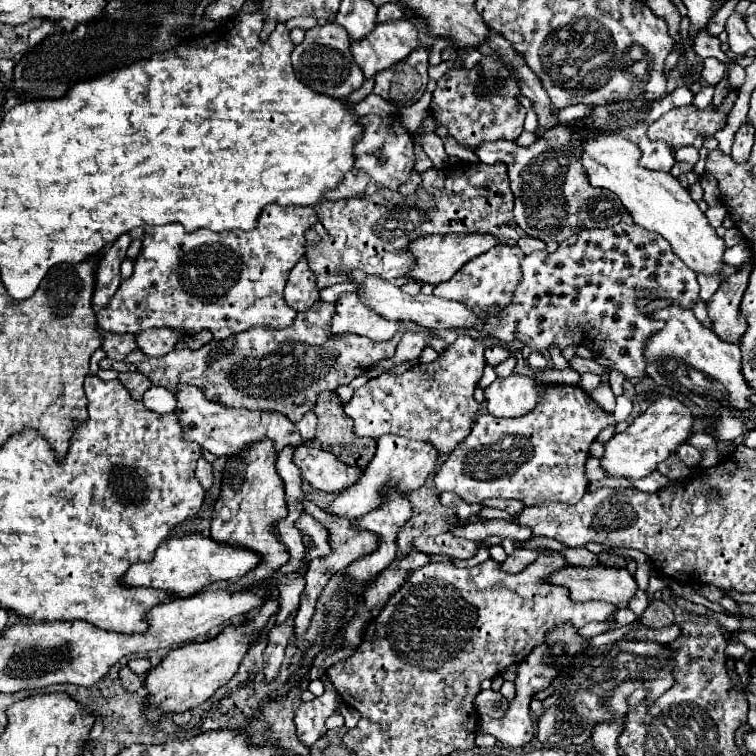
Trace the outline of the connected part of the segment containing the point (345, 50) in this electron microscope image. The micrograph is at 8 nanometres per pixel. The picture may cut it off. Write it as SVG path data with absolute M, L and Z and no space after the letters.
M327 23L323 27L309 29L305 33L305 41L301 45L297 45L291 55L297 79L317 93L323 93L323 95L329 95L335 99L347 97L357 87L361 87L361 83L365 81L365 77L361 75L361 69L357 67L357 63L351 55L349 45L351 45L351 41L349 41L347 31L337 23Z

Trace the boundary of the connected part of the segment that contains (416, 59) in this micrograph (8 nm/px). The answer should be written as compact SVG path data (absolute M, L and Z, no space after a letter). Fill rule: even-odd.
M419 47L407 59L395 63L391 69L377 73L373 93L397 109L417 103L425 93L425 85L429 83L427 57L429 51L425 47Z

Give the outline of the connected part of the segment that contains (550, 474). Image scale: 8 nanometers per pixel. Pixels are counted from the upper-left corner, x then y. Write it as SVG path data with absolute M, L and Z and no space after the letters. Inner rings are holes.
M549 385L541 389L537 405L523 417L499 419L489 413L477 415L471 433L451 451L441 471L435 475L437 491L451 491L467 503L481 503L483 499L519 499L525 505L543 503L567 503L575 505L587 491L585 461L589 459L589 445L595 441L599 431L615 425L615 417L605 413L591 397L577 385Z

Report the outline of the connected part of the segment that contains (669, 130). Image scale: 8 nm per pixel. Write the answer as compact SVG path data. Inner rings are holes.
M731 89L725 101L717 109L713 105L709 105L703 111L695 109L695 105L677 107L665 113L655 123L651 123L651 127L647 129L647 135L649 139L663 139L673 149L693 145L697 135L713 137L719 129L725 127L727 115L735 105L737 95L739 95L737 89Z

